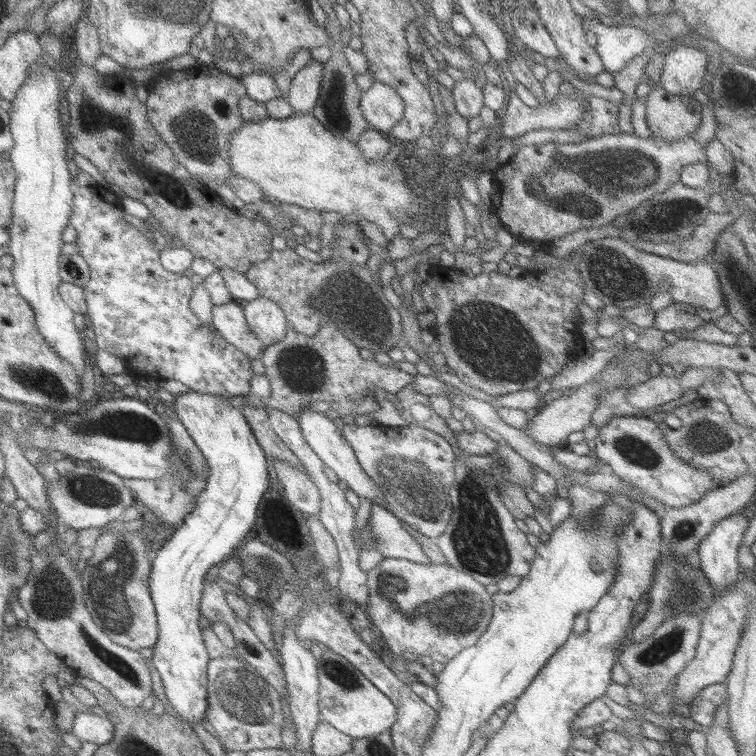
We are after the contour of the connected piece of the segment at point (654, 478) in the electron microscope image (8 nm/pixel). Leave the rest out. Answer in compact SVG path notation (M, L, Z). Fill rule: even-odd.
M612 416L599 428L595 443L592 451L595 458L600 458L622 480L671 509L690 506L715 489L712 475L678 457L668 446L668 441L664 440L662 429L650 417Z

